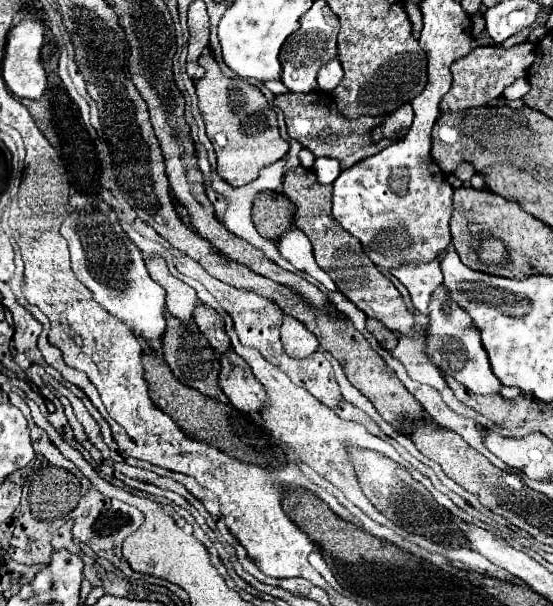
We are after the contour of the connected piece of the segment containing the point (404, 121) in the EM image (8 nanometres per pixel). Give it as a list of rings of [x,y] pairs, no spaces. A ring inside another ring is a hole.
[[[411,103],[404,104],[397,108],[393,114],[387,114],[385,120],[373,128],[373,140],[381,142],[383,138],[393,138],[393,134],[403,138],[409,130],[409,124],[412,124],[413,118],[414,111]]]

